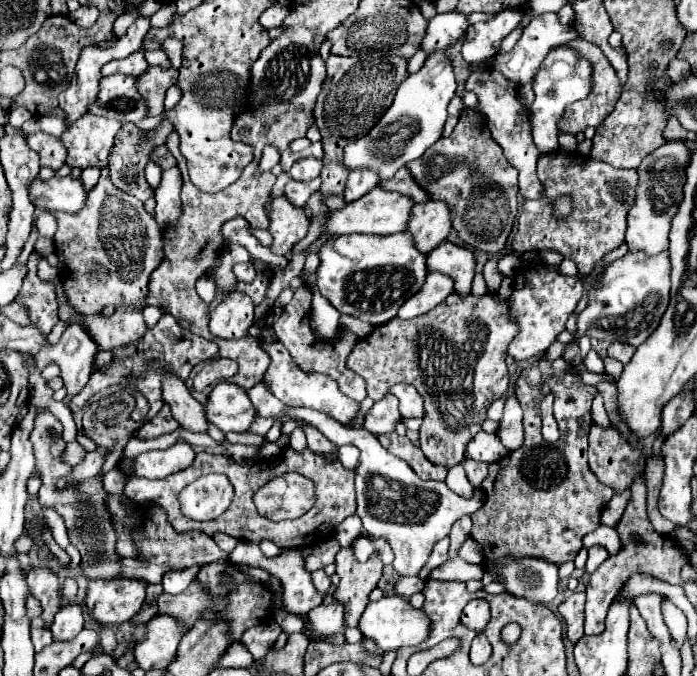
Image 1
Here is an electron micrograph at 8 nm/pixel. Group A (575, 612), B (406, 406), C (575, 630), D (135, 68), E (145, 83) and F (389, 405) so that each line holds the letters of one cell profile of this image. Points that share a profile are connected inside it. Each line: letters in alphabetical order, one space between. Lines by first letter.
A C
B
D
E
F

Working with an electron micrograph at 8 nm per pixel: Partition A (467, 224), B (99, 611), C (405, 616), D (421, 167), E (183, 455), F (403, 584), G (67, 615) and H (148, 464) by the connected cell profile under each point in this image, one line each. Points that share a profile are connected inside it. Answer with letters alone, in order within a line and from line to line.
A D
B
C
E H
F
G

